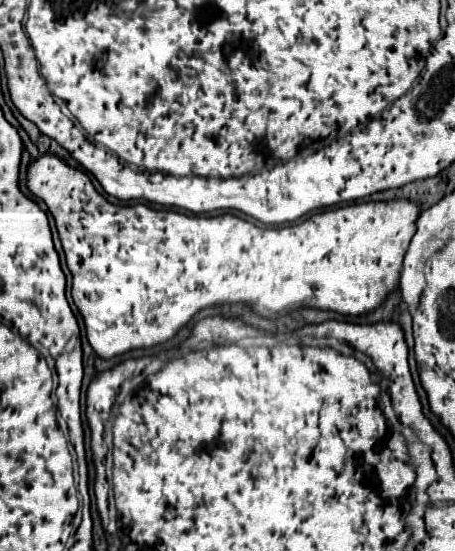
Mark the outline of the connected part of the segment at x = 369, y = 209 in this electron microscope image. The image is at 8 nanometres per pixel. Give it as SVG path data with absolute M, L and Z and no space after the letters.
M44 155L30 163L28 187L48 205L56 221L66 265L72 273L72 299L84 319L92 349L104 359L172 339L176 331L204 307L240 301L250 307L260 295L266 295L270 287L282 285L286 279L308 281L314 289L311 308L330 309L342 315L368 313L380 307L382 299L396 289L402 259L414 235L414 221L420 215L418 205L410 201L370 201L326 210L300 225L260 229L234 215L198 217L150 209L148 205L112 205L94 189L86 173L68 167L54 155Z

